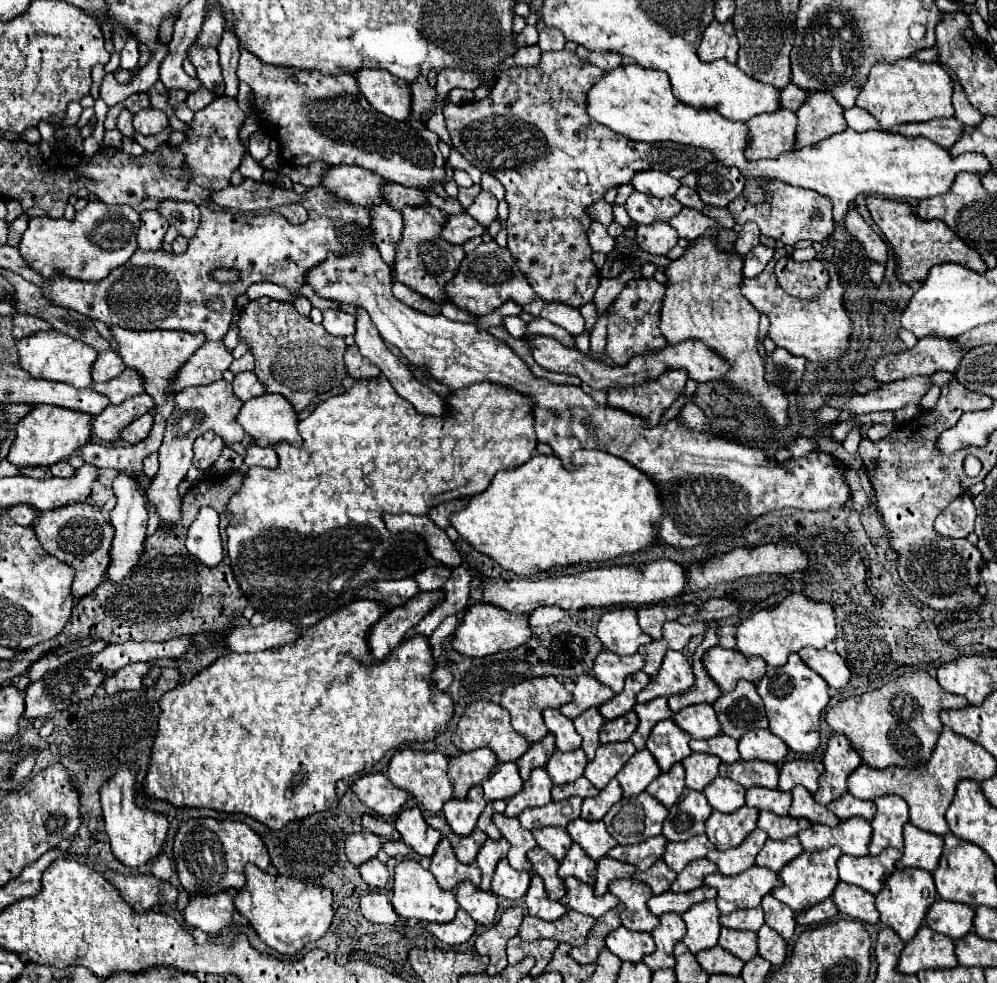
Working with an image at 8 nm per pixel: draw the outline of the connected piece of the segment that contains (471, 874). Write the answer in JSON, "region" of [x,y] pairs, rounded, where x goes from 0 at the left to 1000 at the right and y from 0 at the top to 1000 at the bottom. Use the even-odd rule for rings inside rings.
{"region":[[[444,851],[432,872],[432,884],[430,884],[438,898],[442,900],[442,904],[456,904],[462,896],[472,896],[476,902],[480,902],[482,898],[482,888],[480,882],[476,878],[466,880],[462,876],[458,876],[456,866],[452,862],[452,858]]]}

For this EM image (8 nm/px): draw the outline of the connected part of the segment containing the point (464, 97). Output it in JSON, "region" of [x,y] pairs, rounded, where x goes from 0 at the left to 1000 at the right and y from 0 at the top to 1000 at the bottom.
{"region":[[[454,91],[450,95],[450,103],[452,105],[468,105],[468,103],[474,103],[474,93],[468,93],[468,91]]]}

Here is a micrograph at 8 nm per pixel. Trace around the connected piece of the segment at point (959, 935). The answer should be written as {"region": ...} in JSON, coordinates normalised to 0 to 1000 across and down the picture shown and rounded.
{"region":[[[942,915],[934,921],[928,937],[936,947],[956,953],[960,957],[960,955],[966,955],[970,949],[974,949],[976,931],[978,931],[978,925],[970,921],[960,921],[960,919]]]}

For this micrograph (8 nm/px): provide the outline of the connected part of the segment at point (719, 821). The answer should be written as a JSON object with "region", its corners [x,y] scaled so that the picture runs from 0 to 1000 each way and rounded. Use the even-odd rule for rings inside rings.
{"region":[[[743,821],[737,827],[715,825],[707,837],[709,839],[707,847],[719,864],[723,864],[723,866],[735,864],[735,862],[743,860],[747,856],[747,851],[759,841],[757,839],[759,831],[761,831],[761,825],[753,823],[753,821]],[[723,847],[727,849],[725,856],[721,854]]]}

